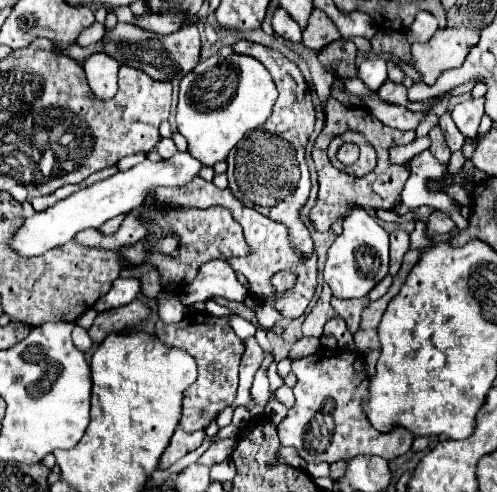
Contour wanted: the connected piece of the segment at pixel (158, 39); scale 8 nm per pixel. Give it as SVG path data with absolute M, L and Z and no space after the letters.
M117 22L115 28L105 32L105 36L101 38L101 44L103 44L103 52L115 58L119 64L139 68L151 78L165 80L165 82L171 82L173 78L185 76L187 72L191 72L199 62L199 50L201 50L199 30L195 24L183 24L177 32L163 36L133 24Z

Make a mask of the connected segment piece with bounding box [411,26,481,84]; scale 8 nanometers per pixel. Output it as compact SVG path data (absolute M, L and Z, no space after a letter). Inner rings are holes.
M447 26L439 28L425 44L413 44L413 66L421 72L425 84L435 84L441 72L459 68L467 52L479 42L481 28L475 26Z

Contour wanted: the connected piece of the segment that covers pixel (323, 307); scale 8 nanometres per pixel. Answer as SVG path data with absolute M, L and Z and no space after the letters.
M324 283L317 304L311 308L311 312L307 314L307 318L305 318L305 322L303 322L303 336L321 338L325 322L337 316L337 313L331 306L331 296L333 296L331 289Z

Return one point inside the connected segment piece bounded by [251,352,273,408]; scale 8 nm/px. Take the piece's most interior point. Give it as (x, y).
(260, 390)

